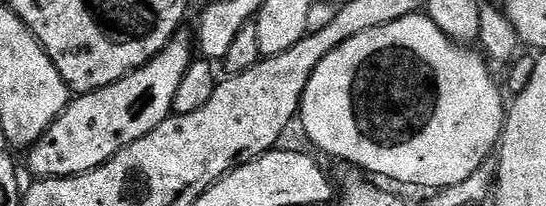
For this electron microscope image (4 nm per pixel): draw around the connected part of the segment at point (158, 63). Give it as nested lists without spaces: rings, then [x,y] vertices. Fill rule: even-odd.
[[[185,29],[178,30],[169,40],[167,46],[150,61],[144,63],[139,70],[123,76],[109,87],[93,91],[90,95],[77,95],[65,108],[65,112],[52,123],[49,132],[28,152],[29,171],[33,177],[68,177],[82,175],[102,167],[106,161],[113,159],[118,153],[135,141],[147,137],[156,127],[174,114],[173,102],[179,93],[179,85],[190,74],[189,66],[195,59],[195,43]]]

